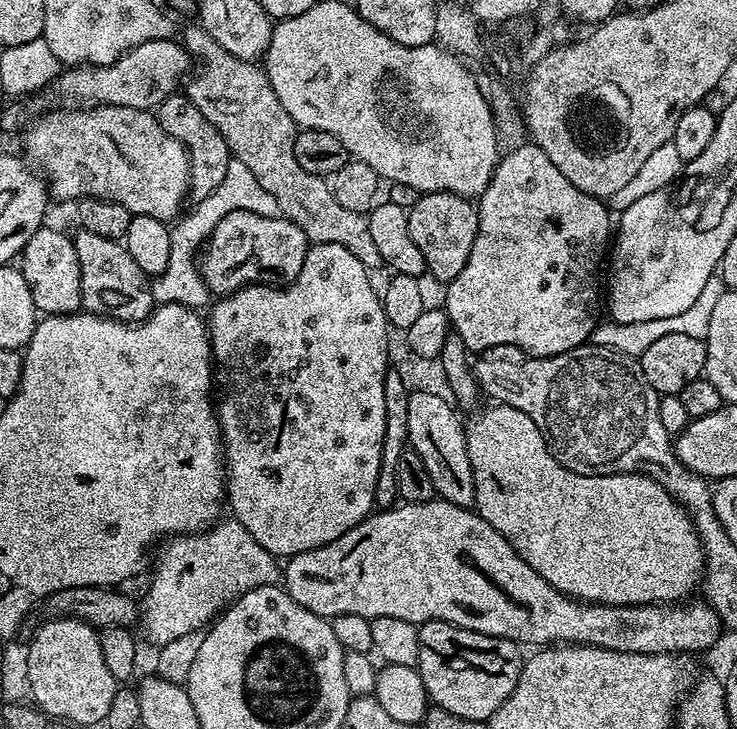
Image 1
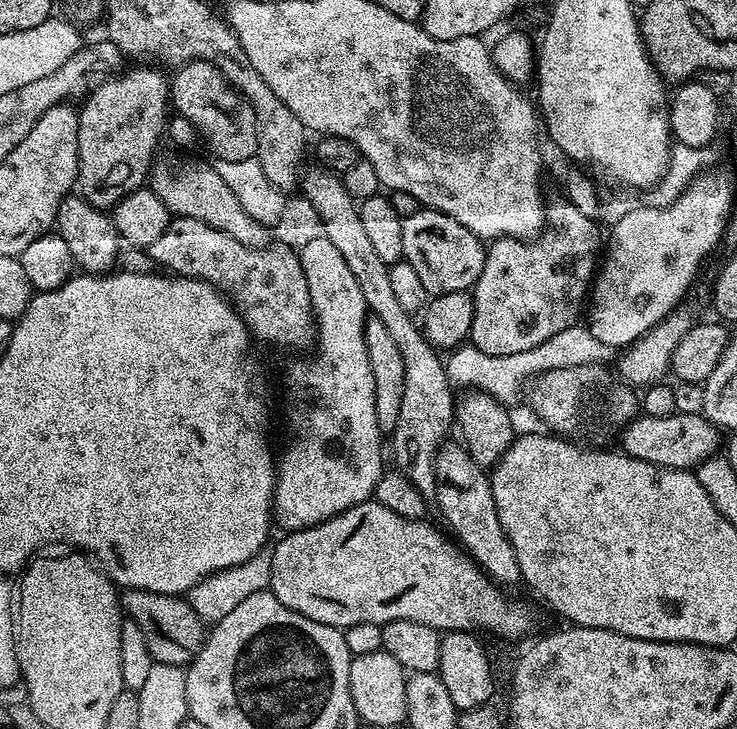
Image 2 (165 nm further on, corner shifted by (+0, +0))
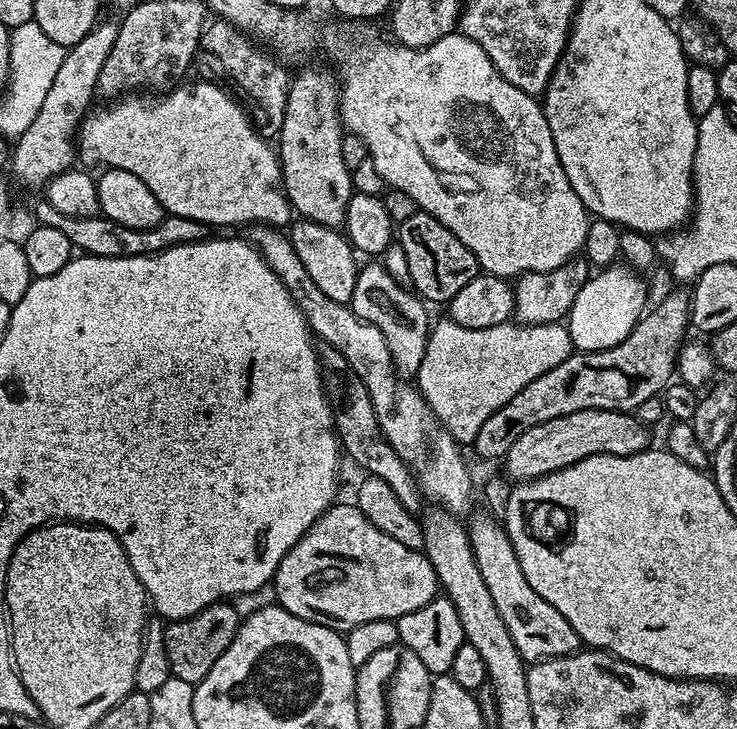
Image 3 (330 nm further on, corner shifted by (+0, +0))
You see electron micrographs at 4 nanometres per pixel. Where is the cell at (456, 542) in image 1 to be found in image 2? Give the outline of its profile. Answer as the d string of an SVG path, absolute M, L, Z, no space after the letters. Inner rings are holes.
M373 498L312 528L289 531L285 535L288 537L278 541L276 549L270 552L270 590L282 606L314 622L341 630L358 626L358 622L382 625L395 620L409 620L422 622L422 626L439 628L441 633L489 632L492 636L505 636L508 640L526 635L532 628L531 606L520 600L507 600L500 593L503 591L481 572L480 565L467 551L461 550L447 535L444 537L434 525L428 523L427 519L402 518L402 514L386 510L386 506Z

